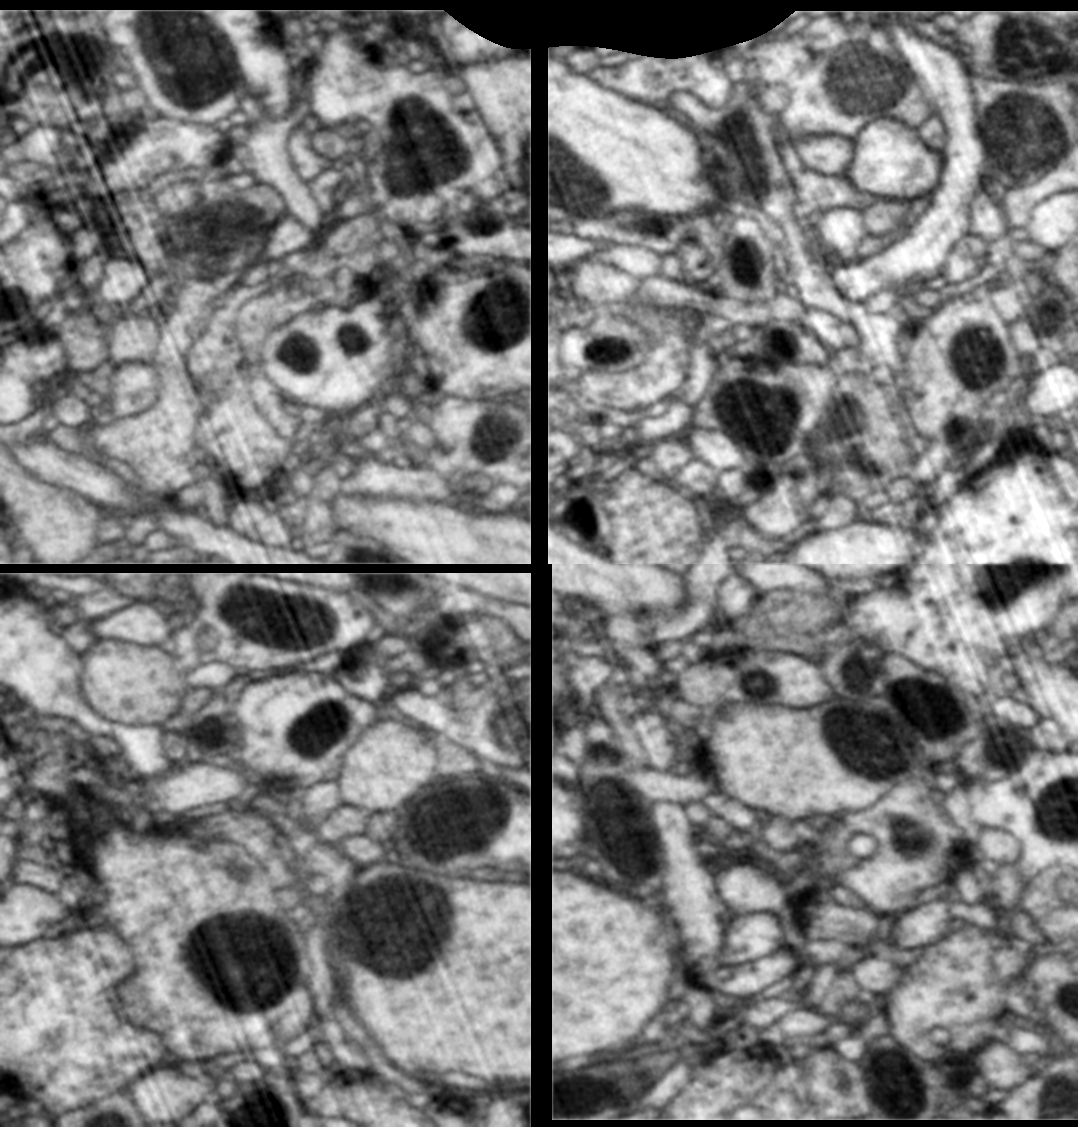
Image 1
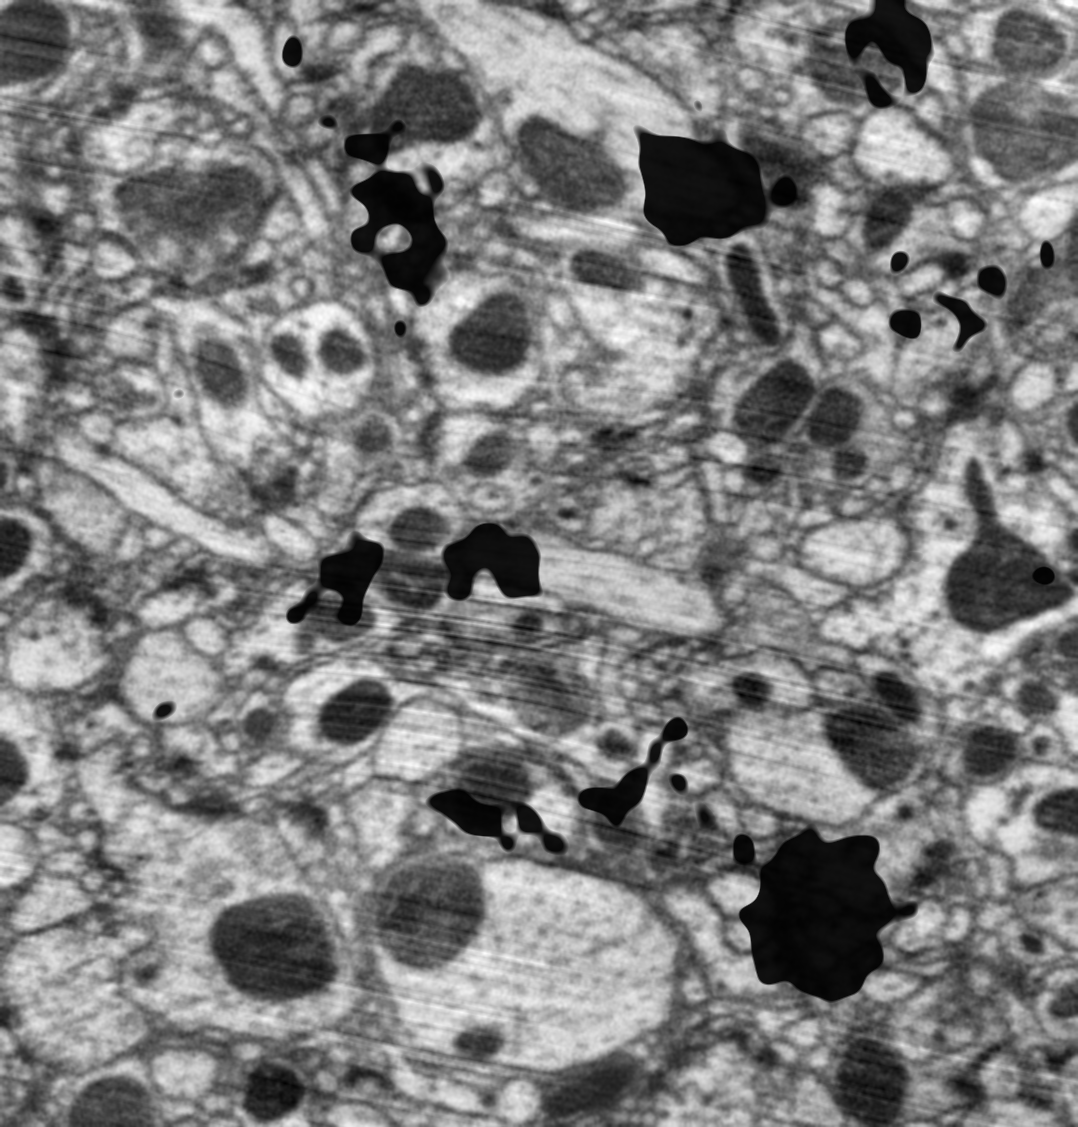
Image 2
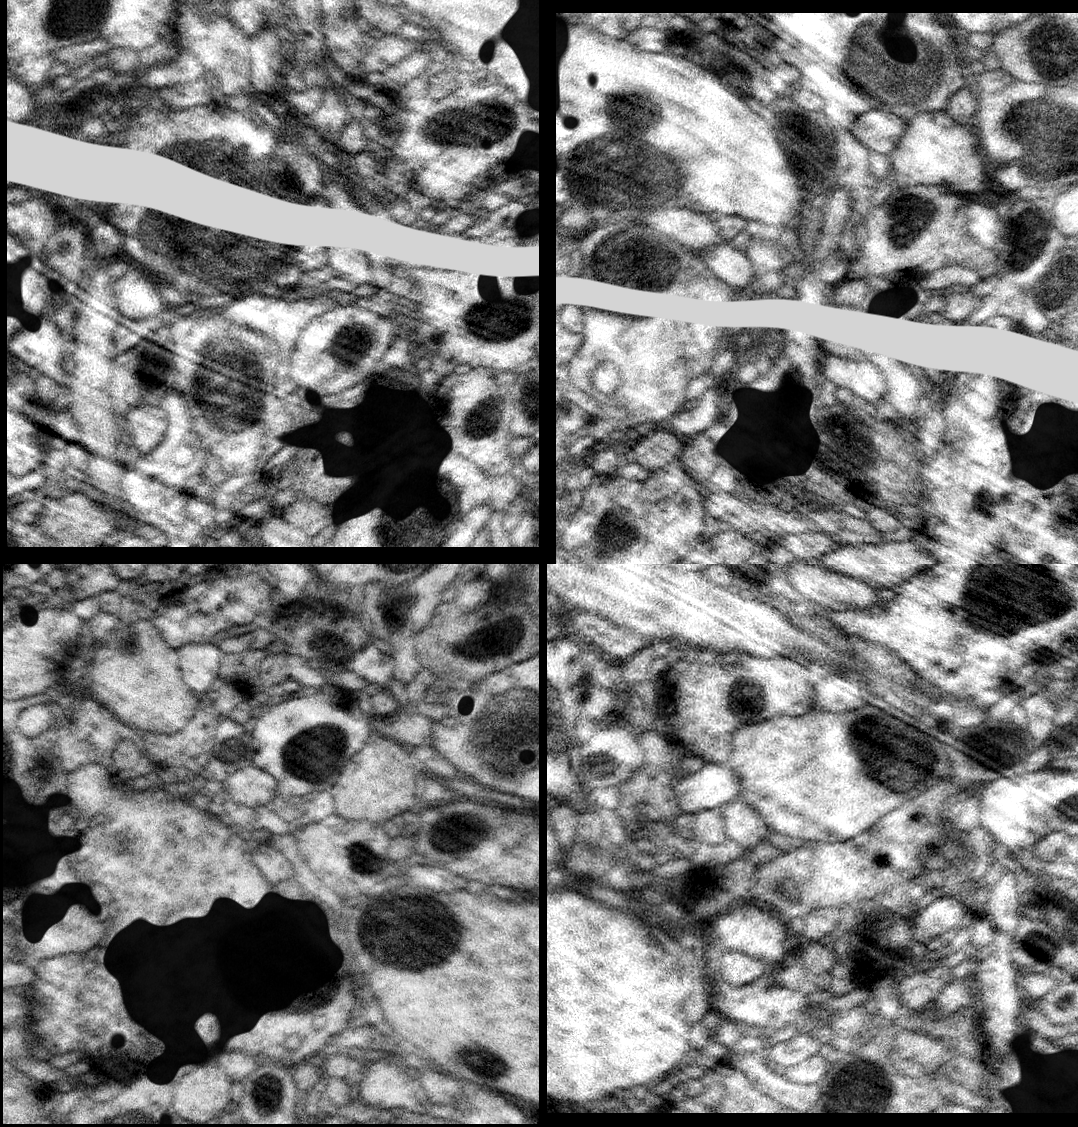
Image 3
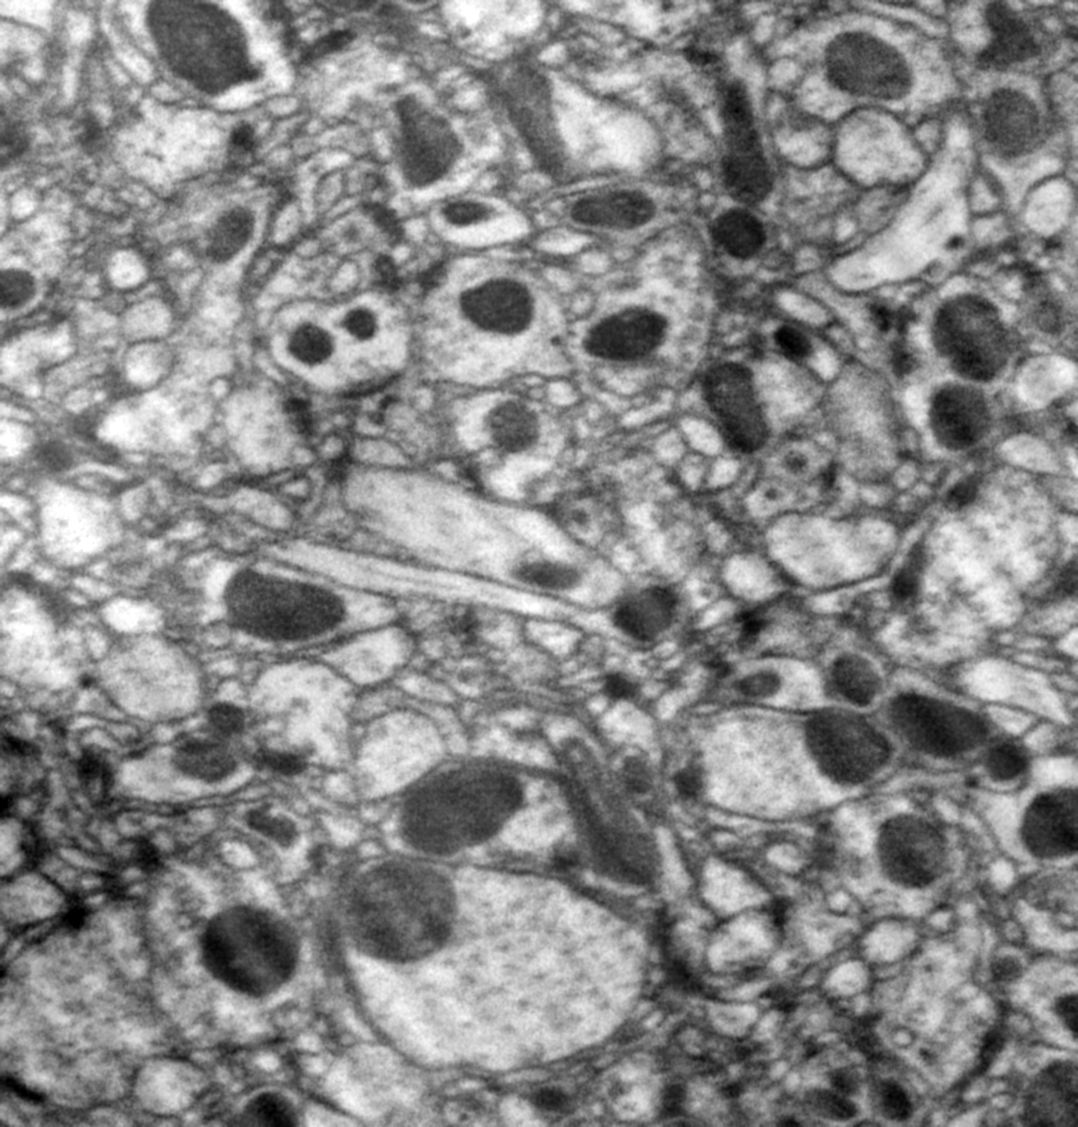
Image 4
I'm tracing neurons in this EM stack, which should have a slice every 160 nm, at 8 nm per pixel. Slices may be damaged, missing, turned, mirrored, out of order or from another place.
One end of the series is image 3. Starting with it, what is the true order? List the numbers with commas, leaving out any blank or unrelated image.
3, 2, 1, 4

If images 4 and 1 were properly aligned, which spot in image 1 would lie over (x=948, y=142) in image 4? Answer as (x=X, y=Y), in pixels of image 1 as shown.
(x=956, y=152)

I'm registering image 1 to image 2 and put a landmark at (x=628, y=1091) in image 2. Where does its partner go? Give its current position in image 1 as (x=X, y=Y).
(x=640, y=1092)

